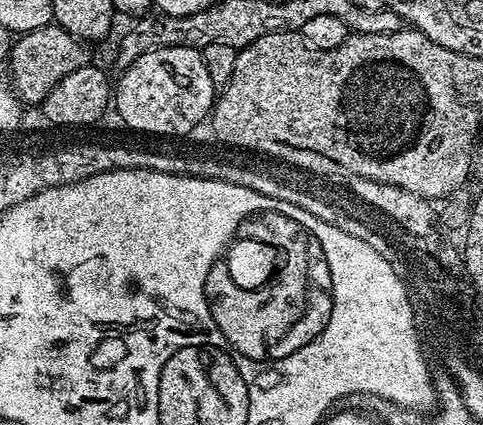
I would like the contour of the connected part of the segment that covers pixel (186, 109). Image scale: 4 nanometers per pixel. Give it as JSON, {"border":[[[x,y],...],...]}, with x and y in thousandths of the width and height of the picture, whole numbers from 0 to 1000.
{"border":[[[331,111],[329,115],[313,115],[304,125],[296,125],[296,134],[288,134],[271,155],[257,160],[248,174],[251,188],[244,195],[240,188],[238,195],[238,261],[242,252],[253,285],[275,308],[302,308],[308,318],[377,318],[377,322],[383,322],[389,320],[391,308],[404,304],[410,289],[420,285],[424,271],[441,252],[445,207],[437,191],[437,172],[429,172],[429,153],[420,153],[420,134],[406,111]]]}

